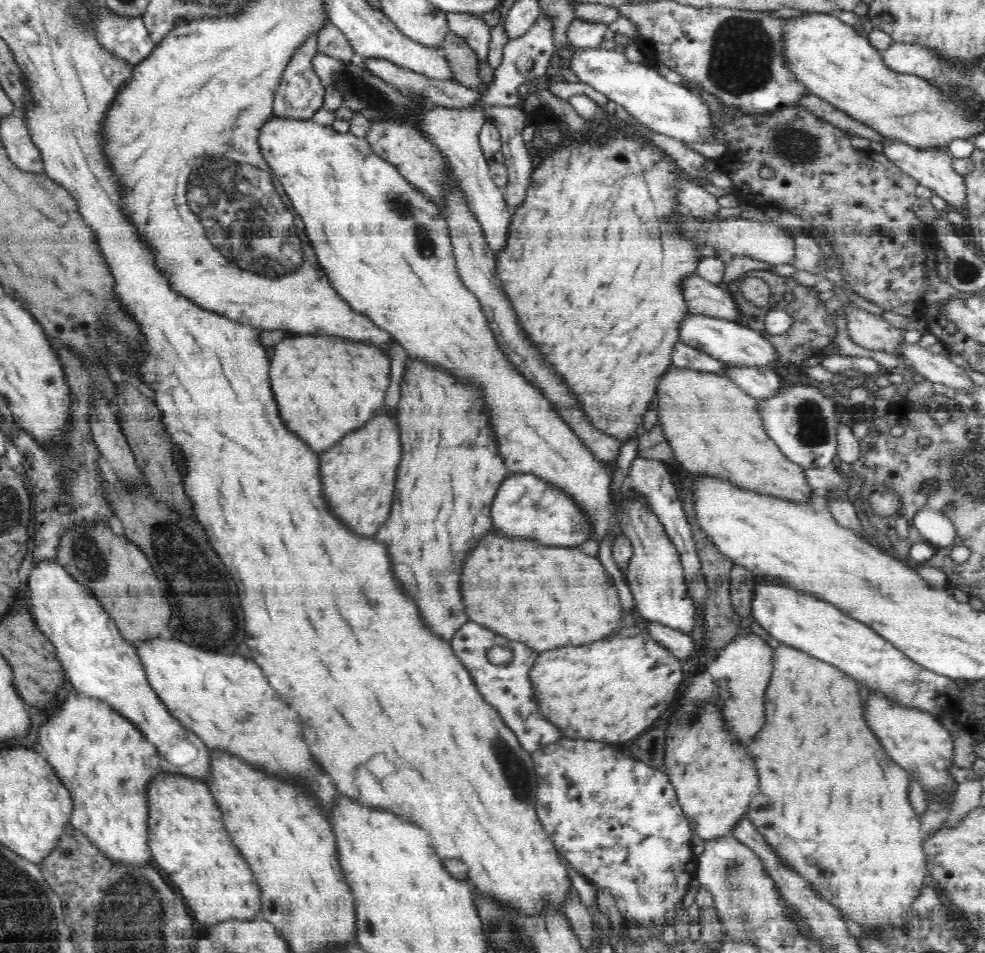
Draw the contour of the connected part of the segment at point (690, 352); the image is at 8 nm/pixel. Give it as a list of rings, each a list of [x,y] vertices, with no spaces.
[[[682,342],[674,347],[671,364],[676,368],[680,367],[687,368],[688,370],[698,370],[700,372],[713,372],[720,376],[726,375],[726,368],[728,367],[721,360],[716,360],[713,356],[700,352]]]

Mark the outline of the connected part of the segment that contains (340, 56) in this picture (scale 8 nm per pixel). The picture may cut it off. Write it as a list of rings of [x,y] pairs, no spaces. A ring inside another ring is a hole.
[[[330,20],[317,32],[317,43],[320,54],[331,56],[342,63],[350,63],[356,56],[346,35]]]

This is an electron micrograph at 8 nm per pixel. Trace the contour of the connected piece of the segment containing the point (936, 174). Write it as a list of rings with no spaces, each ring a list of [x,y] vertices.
[[[886,138],[886,142],[876,145],[880,154],[888,157],[894,164],[898,165],[906,174],[909,174],[919,184],[929,188],[940,198],[946,200],[949,209],[964,211],[967,202],[966,183],[964,177],[954,171],[952,167],[952,155],[947,154],[947,150],[943,148],[924,148],[924,150],[917,150],[894,140]]]

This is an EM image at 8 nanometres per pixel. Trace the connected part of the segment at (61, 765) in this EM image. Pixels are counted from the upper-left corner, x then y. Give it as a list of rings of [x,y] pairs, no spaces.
[[[70,692],[64,704],[52,712],[46,724],[42,724],[38,745],[50,760],[53,772],[70,791],[74,812],[71,812],[70,825],[86,834],[96,847],[118,860],[118,863],[134,864],[136,867],[150,861],[150,845],[147,843],[148,807],[147,784],[160,772],[161,756],[133,721],[120,715],[105,700],[88,698],[88,695]]]

